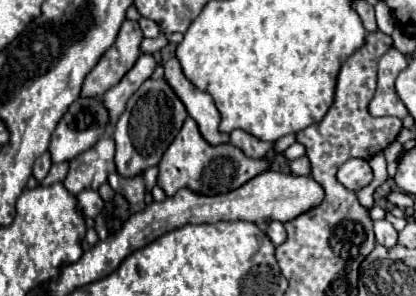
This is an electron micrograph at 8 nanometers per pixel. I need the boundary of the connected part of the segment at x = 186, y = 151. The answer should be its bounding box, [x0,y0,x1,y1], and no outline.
[158,118,270,196]

